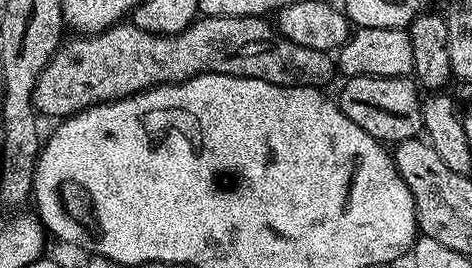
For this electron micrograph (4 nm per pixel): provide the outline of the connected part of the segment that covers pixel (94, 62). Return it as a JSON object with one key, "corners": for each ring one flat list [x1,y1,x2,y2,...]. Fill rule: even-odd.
{"corners":[[198,17,194,19,193,24,187,29,183,29,174,35,156,35,155,33,147,33,147,29,139,29,132,21,122,21,108,27,105,31,98,31,95,35,81,35,73,37,77,39,66,38,61,46,57,48,57,52,51,57,51,61,43,69,43,73,39,73,39,81,35,81,35,93,33,94,33,110,38,116,54,115,54,120,60,121,67,119,69,116,79,113,88,107,94,107,100,103,110,103,116,99,122,99,128,95,138,95,140,91,146,91,152,87,162,87,164,83,182,83,196,75,206,75,207,73,223,73,224,75,242,75,243,77,251,77,259,81,267,81,274,83,280,87,315,87,320,88,321,83,325,83,332,77,333,71,335,75,335,59,330,52,320,51,319,49,307,49,303,45,292,43,290,39,285,39,277,34,274,24,265,17]]}

